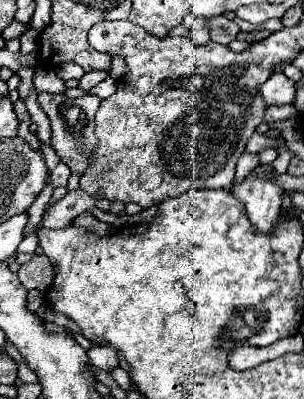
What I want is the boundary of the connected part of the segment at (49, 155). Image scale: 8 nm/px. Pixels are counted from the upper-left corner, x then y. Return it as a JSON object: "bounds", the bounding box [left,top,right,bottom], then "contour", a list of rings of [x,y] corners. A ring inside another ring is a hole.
{"bounds":[41,142,60,176],"contour":[[[41,142],[41,151],[43,153],[47,168],[48,168],[48,175],[50,176],[50,171],[52,171],[60,162],[60,158],[56,154],[55,150],[51,148],[50,145],[44,144]]]}

